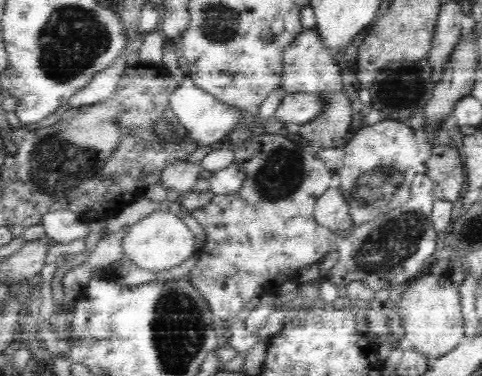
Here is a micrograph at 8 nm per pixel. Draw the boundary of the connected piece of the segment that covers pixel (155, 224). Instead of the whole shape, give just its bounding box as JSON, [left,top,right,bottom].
[121,210,196,275]

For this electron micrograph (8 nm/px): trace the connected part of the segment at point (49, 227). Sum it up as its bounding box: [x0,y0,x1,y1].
[41,210,88,243]

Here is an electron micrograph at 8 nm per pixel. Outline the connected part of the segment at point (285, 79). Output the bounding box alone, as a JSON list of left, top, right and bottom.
[281,29,343,94]

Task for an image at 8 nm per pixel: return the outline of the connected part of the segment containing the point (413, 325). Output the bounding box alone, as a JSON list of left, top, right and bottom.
[397,271,465,360]

